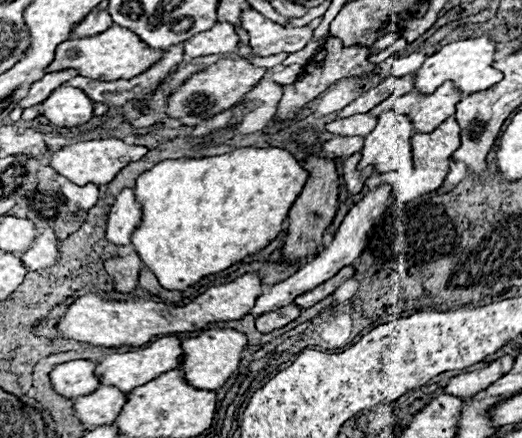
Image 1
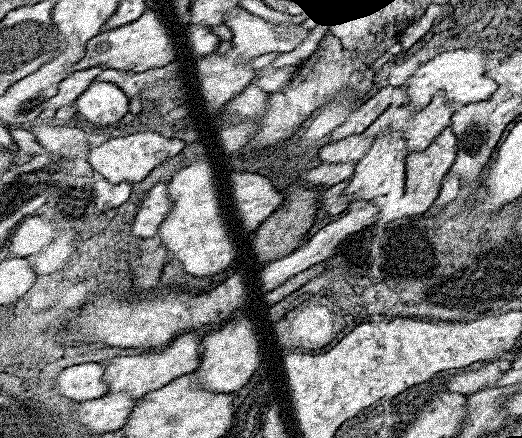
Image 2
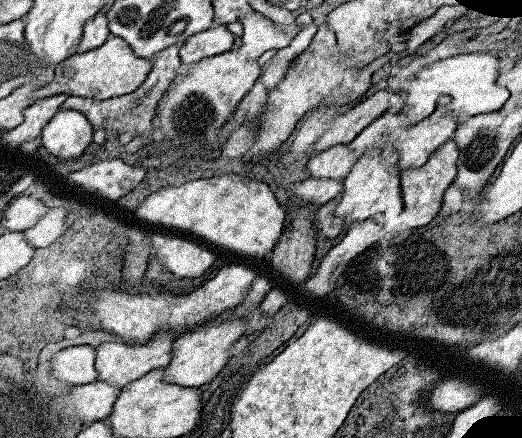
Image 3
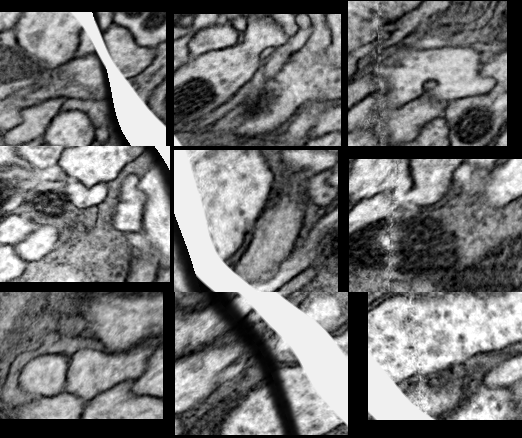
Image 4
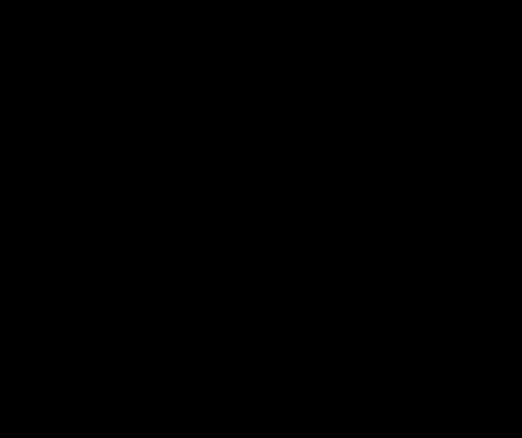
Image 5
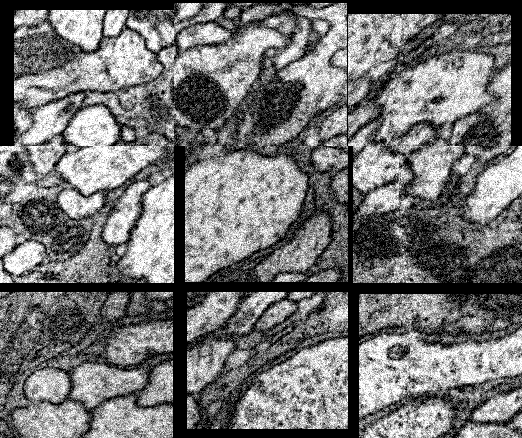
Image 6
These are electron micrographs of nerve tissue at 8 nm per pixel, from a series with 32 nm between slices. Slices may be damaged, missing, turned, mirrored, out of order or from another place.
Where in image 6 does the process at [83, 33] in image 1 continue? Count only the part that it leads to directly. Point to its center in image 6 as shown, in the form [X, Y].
[115, 19]

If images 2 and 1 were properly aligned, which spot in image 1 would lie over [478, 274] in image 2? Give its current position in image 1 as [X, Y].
[500, 245]

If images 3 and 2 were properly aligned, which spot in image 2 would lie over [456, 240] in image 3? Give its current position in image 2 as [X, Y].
[446, 235]

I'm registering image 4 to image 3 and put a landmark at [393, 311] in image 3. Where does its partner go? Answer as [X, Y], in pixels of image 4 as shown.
[400, 287]

